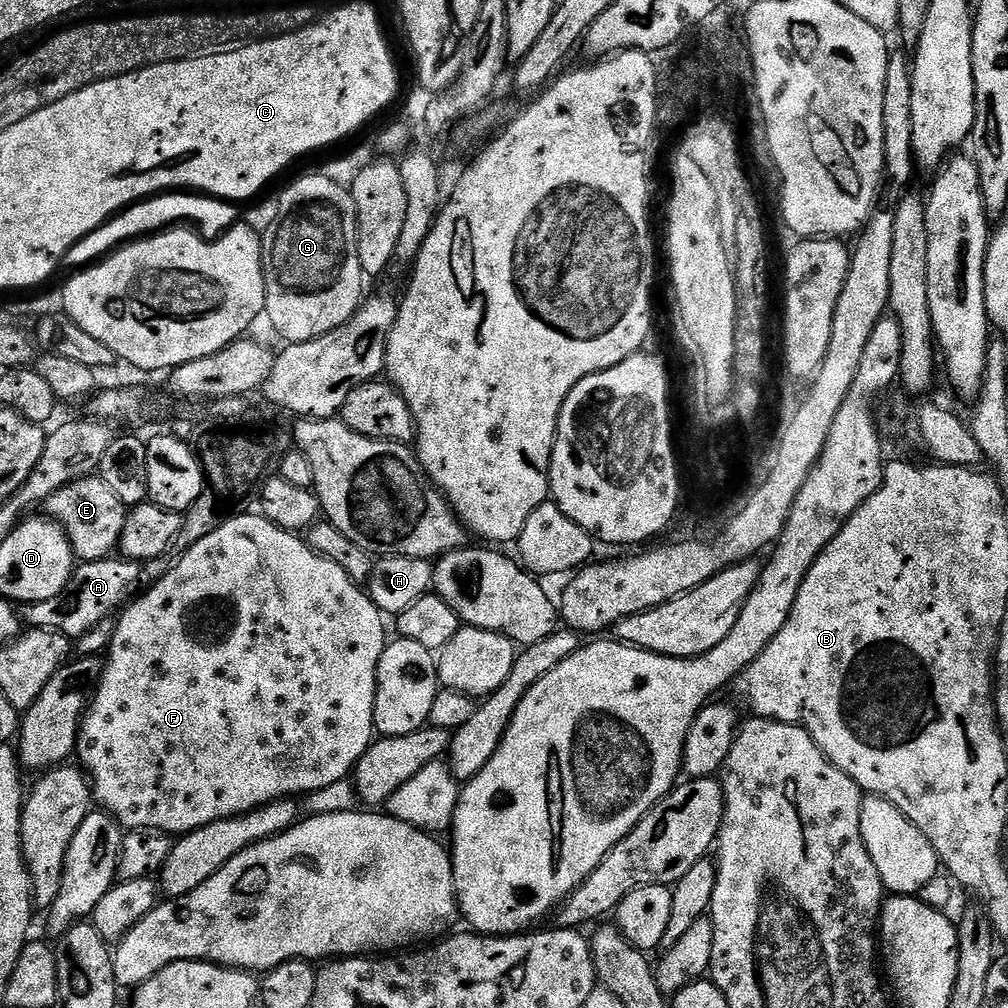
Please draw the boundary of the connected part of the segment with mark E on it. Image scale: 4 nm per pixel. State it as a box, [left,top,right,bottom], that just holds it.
[42,475,128,563]

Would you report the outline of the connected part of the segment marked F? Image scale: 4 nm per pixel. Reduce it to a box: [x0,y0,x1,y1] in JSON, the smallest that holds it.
[76,514,386,834]

